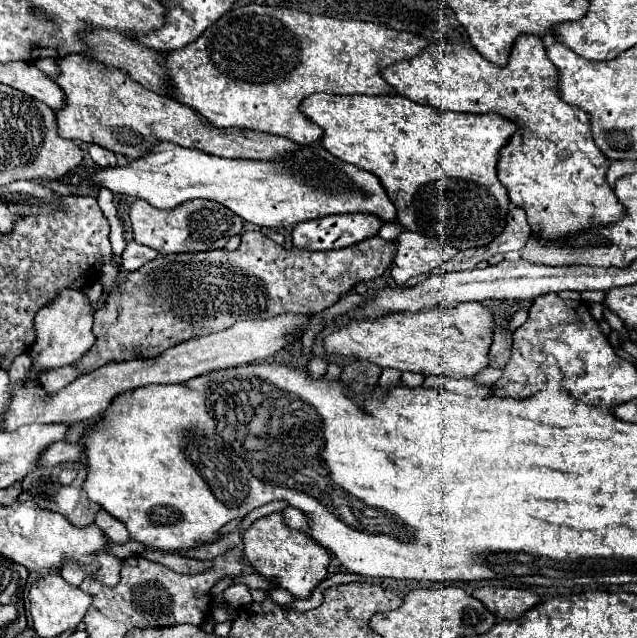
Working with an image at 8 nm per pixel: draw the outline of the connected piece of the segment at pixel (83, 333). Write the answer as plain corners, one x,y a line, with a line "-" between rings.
61,289
53,301
49,301
45,307
41,307
37,311
35,329
37,329
39,341
31,349
37,359
31,369
31,377
35,379
37,371
41,371
41,369
71,365
73,361
83,357
93,345
91,323
93,323
93,307
89,303
87,295
77,289

